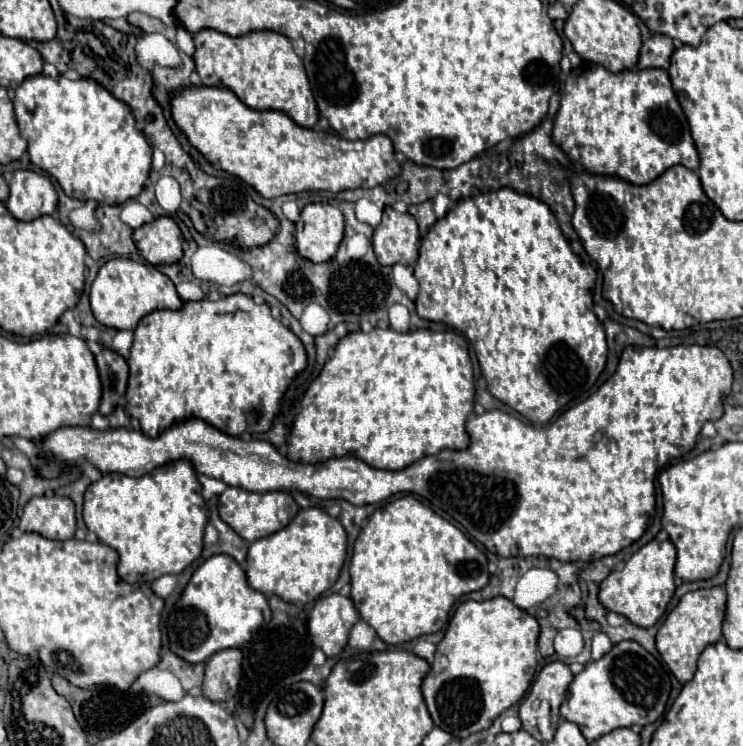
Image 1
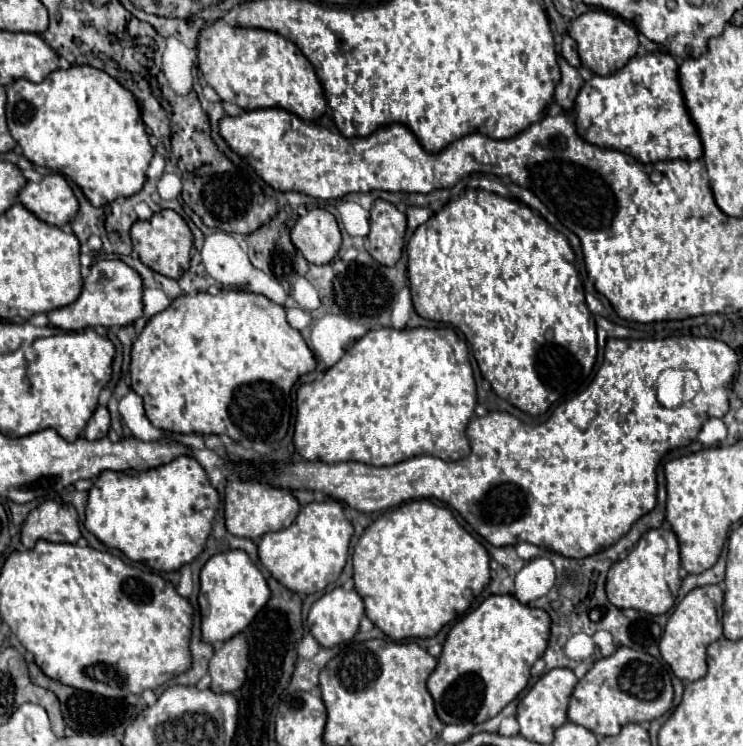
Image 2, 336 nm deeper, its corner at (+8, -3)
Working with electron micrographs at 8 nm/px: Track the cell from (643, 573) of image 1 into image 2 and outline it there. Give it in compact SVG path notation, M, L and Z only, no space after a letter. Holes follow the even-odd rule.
M651 529L645 533L625 559L613 563L605 583L607 597L615 607L637 609L649 615L667 613L677 599L679 587L679 543L671 529Z

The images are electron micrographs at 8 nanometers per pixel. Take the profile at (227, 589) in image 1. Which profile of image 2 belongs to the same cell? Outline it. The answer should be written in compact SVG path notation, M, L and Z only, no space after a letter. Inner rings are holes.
M241 549L213 555L201 569L201 589L199 589L199 607L201 607L201 639L203 643L213 645L223 643L239 635L255 615L269 601L269 587L263 573L253 565L249 555Z

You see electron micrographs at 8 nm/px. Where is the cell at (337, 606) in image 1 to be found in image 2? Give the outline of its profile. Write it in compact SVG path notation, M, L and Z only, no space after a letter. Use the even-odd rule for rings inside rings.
M335 587L311 605L311 617L307 623L311 635L321 647L335 647L343 641L351 641L359 631L359 621L365 615L363 601L357 591L345 591Z

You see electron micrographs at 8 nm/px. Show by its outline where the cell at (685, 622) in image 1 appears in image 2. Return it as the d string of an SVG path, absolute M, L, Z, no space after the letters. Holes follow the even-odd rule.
M707 585L707 587L695 587L695 591L689 591L675 611L671 613L665 633L659 641L659 651L663 661L673 669L673 673L681 681L697 681L707 673L705 663L705 649L709 643L717 641L723 635L719 605L723 601L723 591L719 585Z

